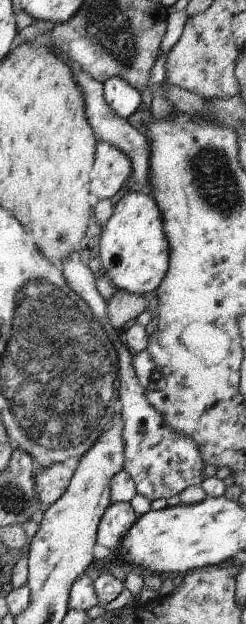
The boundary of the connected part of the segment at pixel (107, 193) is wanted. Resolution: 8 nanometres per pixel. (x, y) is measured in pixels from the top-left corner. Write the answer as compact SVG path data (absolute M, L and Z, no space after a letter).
M99 141L91 190L98 200L111 199L131 177L131 161L117 146Z

